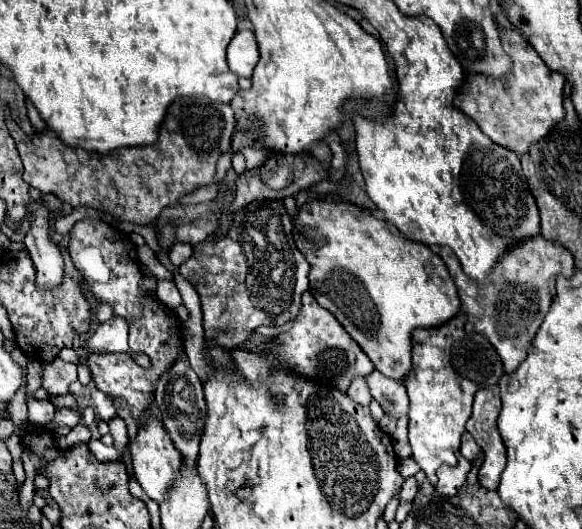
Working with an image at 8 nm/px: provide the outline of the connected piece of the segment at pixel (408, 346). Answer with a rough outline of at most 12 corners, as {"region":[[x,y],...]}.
{"region":[[308,200],[310,290],[404,382],[412,332],[458,316],[444,260],[342,200]]}

